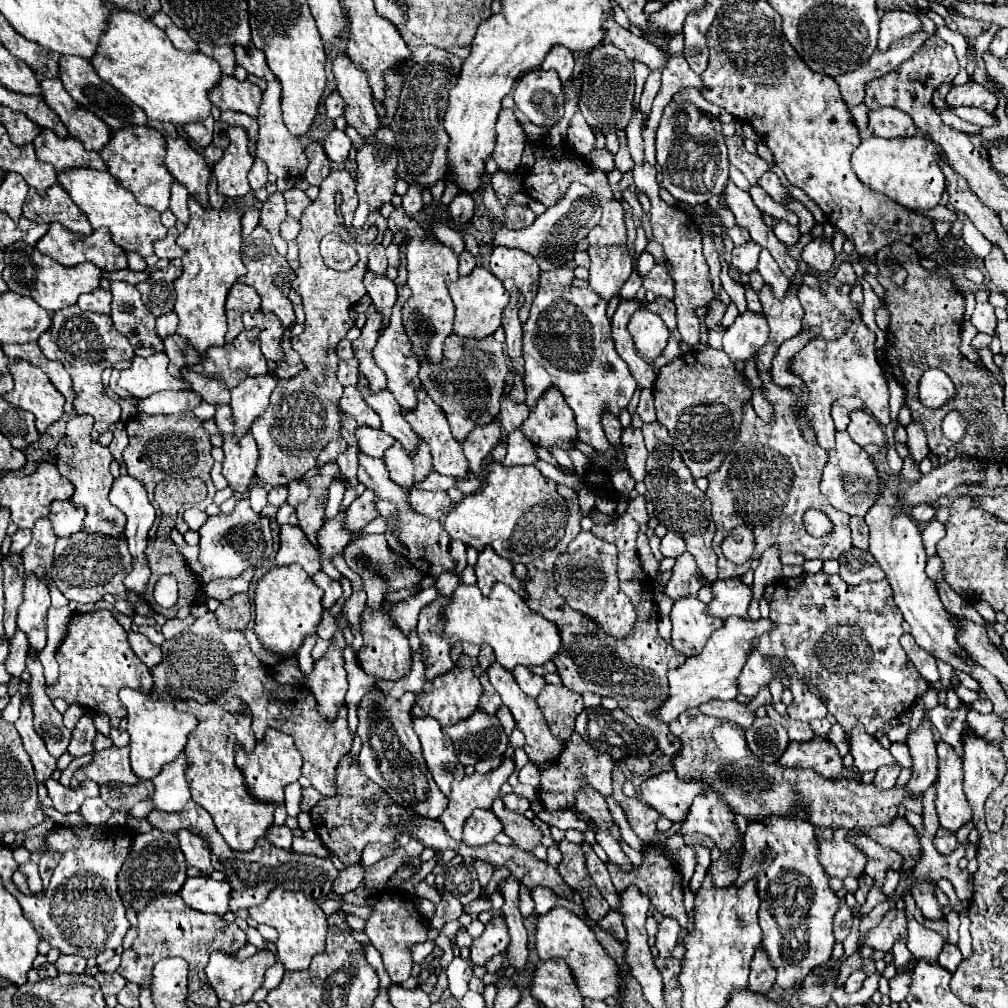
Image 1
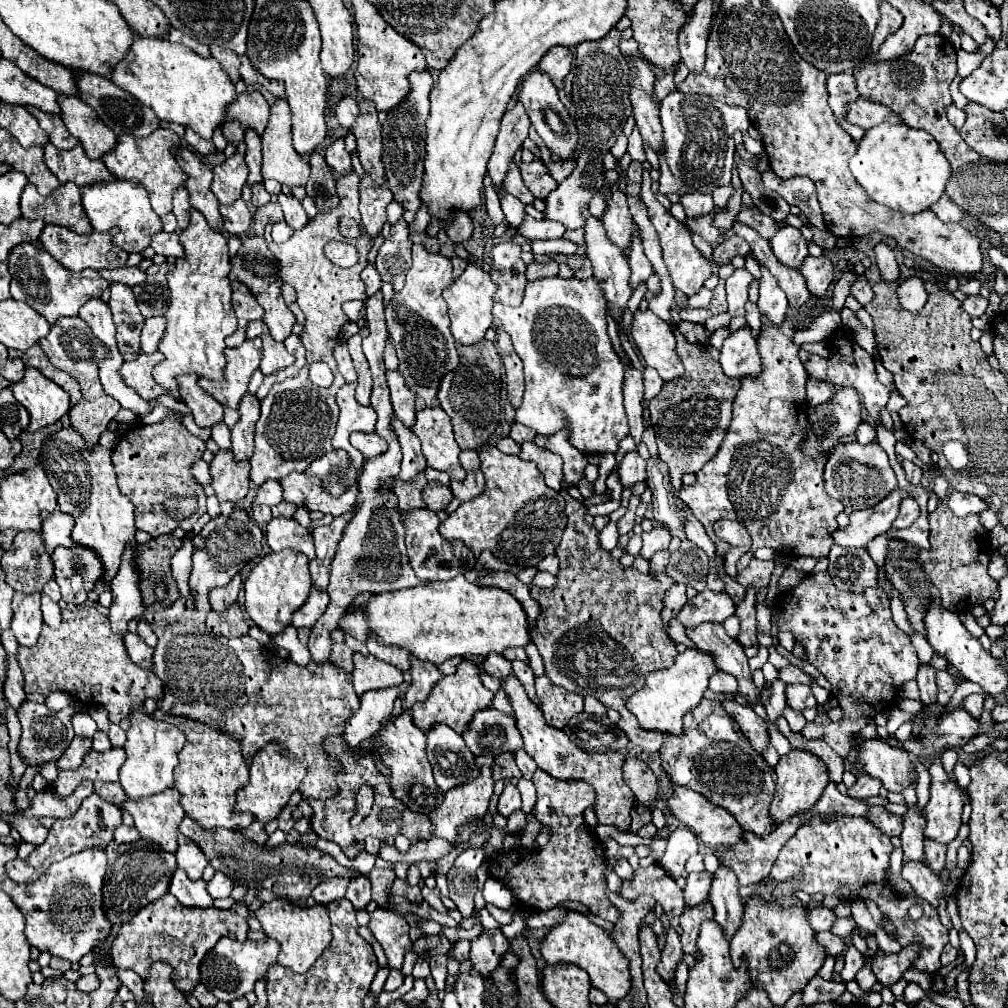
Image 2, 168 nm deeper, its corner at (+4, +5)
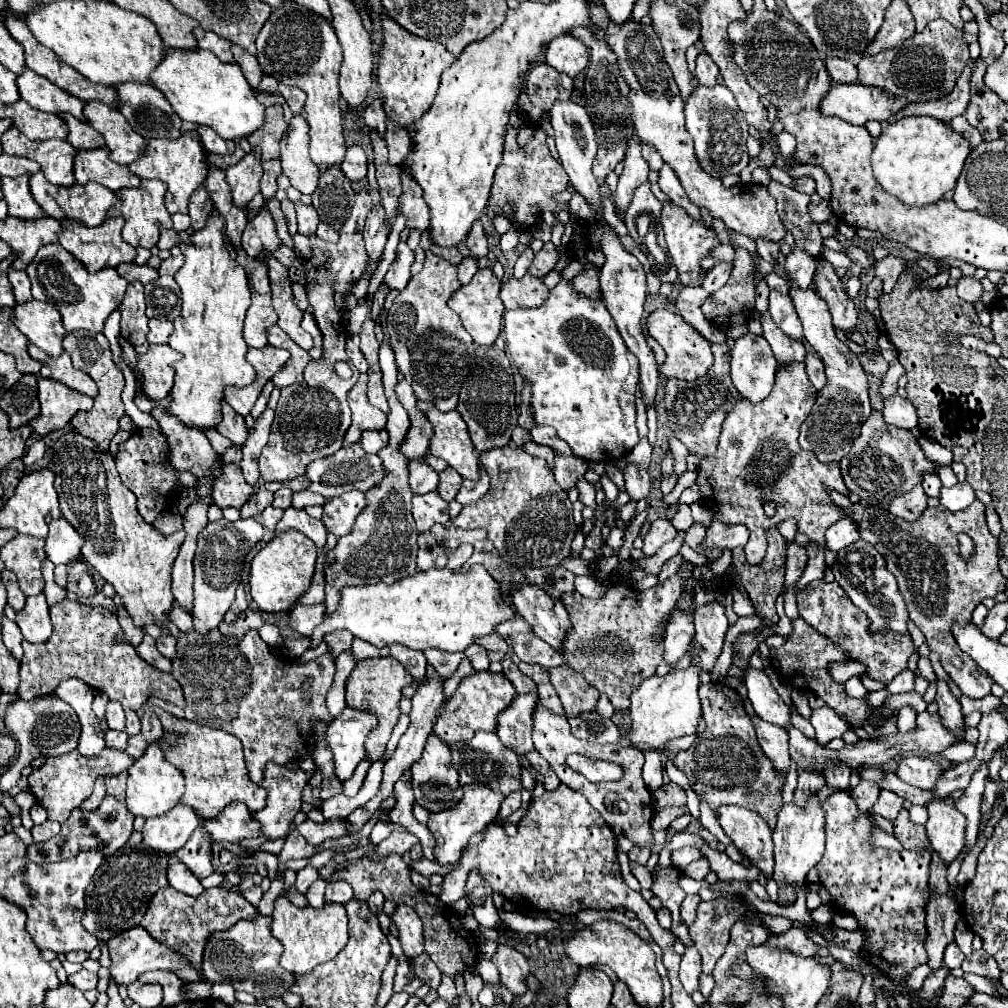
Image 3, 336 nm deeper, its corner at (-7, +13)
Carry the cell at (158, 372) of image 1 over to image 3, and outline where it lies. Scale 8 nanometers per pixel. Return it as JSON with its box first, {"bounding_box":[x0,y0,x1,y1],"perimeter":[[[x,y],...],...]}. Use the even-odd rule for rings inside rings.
{"bounding_box":[138,345,180,401],"perimeter":[[[150,345],[148,353],[138,357],[138,371],[142,373],[142,389],[148,397],[160,401],[170,395],[170,387],[174,385],[172,363],[178,359],[180,355],[168,345]]]}

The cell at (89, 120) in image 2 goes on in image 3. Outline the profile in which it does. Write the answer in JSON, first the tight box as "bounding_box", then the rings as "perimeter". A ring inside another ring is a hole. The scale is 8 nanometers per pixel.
{"bounding_box":[84,101,146,165],"perimeter":[[[86,101],[84,117],[106,139],[110,157],[116,163],[128,165],[142,155],[142,149],[146,147],[146,139],[140,137],[134,129],[130,129],[128,121],[122,117],[118,109],[102,101]]]}

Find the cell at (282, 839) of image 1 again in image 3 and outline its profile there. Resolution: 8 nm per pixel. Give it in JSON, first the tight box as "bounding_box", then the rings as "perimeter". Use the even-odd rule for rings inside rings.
{"bounding_box":[204,803,260,843],"perimeter":[[[234,803],[226,807],[216,819],[204,821],[208,833],[212,833],[214,841],[232,841],[238,843],[242,839],[260,837],[260,825],[254,821],[252,813],[244,803]]]}

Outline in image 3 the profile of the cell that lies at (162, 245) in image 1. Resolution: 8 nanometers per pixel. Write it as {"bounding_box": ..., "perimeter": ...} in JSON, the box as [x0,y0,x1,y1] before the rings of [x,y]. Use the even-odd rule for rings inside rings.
{"bounding_box":[158,229,188,249],"perimeter":[[[162,229],[160,231],[160,241],[158,241],[158,247],[160,249],[172,249],[174,245],[180,245],[180,243],[188,243],[188,233],[182,231],[174,231],[174,229]]]}

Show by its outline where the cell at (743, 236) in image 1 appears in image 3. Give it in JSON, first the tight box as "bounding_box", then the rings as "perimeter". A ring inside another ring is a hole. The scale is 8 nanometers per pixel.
{"bounding_box":[702,263,730,293],"perimeter":[[[718,263],[716,267],[712,267],[708,273],[706,273],[706,279],[702,283],[702,287],[708,291],[708,293],[714,293],[718,291],[730,277],[730,263]]]}

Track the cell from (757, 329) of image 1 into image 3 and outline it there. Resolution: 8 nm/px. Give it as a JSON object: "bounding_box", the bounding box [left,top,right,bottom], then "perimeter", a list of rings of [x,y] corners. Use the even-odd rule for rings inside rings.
{"bounding_box":[730,333,778,403],"perimeter":[[[746,333],[736,339],[730,373],[734,387],[744,399],[752,403],[766,399],[772,391],[776,369],[778,361],[774,361],[774,353],[762,335]]]}

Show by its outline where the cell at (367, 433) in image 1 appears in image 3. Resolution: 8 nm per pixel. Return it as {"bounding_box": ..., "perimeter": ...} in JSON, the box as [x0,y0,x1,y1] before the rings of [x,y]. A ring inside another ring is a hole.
{"bounding_box":[360,429,388,453],"perimeter":[[[386,429],[362,433],[360,445],[362,445],[362,449],[364,449],[366,453],[378,453],[380,449],[384,449],[384,447],[388,445],[388,433],[386,433]]]}

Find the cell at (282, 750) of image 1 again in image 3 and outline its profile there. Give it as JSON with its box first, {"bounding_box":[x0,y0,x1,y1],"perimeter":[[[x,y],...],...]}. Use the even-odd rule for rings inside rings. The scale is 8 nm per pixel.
{"bounding_box":[254,763,310,841],"perimeter":[[[270,763],[264,769],[264,779],[258,783],[268,791],[266,797],[266,807],[254,813],[254,819],[260,821],[262,825],[262,835],[266,835],[270,841],[278,839],[278,837],[286,837],[288,835],[288,827],[290,821],[294,819],[294,815],[300,811],[302,805],[302,791],[310,781],[310,773],[306,773],[300,767],[288,767],[288,765],[278,765],[278,763]]]}

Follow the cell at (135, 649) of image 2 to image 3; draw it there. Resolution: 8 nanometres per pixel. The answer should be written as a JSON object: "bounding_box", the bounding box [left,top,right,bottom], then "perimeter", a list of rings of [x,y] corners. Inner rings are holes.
{"bounding_box":[136,635,170,671],"perimeter":[[[144,635],[144,639],[142,639],[142,643],[136,647],[136,651],[138,651],[138,655],[144,659],[144,661],[148,661],[152,667],[156,667],[156,669],[160,669],[160,671],[170,671],[170,659],[166,659],[164,655],[160,655],[160,651],[156,649],[156,641],[154,641],[154,637],[150,637],[150,635]]]}

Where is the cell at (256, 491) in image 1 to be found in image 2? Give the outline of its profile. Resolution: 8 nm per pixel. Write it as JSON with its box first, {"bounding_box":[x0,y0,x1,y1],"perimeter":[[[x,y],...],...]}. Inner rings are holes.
{"bounding_box":[251,505,273,527],"perimeter":[[[255,505],[255,509],[251,509],[251,517],[255,523],[259,523],[259,527],[265,527],[273,519],[271,509],[265,505]]]}

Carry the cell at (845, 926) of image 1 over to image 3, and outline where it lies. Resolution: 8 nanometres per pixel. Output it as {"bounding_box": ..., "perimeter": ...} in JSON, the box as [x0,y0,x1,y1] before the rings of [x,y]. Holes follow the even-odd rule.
{"bounding_box":[812,905,834,923],"perimeter":[[[820,905],[818,909],[812,911],[812,919],[814,919],[814,921],[820,921],[820,923],[832,921],[832,917],[834,917],[834,909],[832,909],[830,905]]]}

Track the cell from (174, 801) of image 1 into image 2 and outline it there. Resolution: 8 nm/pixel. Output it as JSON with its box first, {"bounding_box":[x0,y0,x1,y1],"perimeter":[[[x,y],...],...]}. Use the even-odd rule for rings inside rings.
{"bounding_box":[123,789,185,853],"perimeter":[[[167,789],[155,797],[147,797],[147,801],[139,801],[139,805],[123,805],[123,809],[133,815],[135,829],[143,841],[153,843],[167,853],[177,851],[179,823],[185,817],[183,807],[179,805],[179,793]]]}

